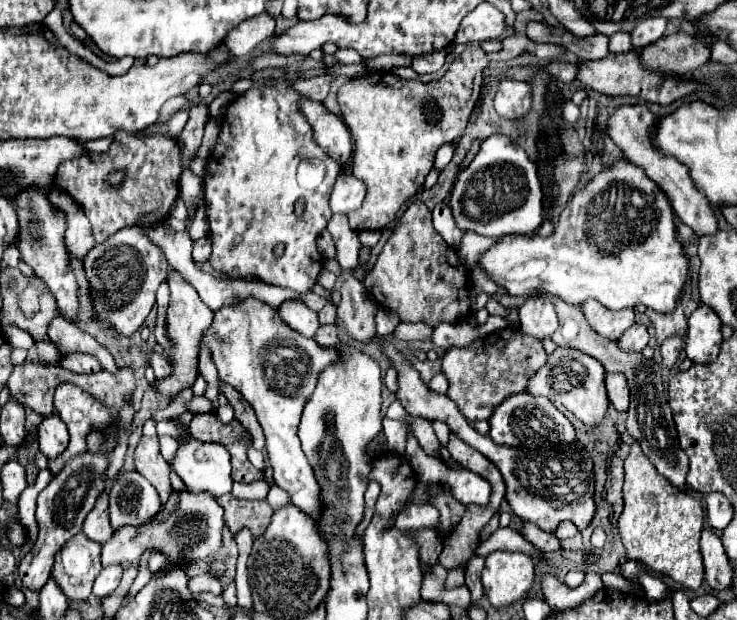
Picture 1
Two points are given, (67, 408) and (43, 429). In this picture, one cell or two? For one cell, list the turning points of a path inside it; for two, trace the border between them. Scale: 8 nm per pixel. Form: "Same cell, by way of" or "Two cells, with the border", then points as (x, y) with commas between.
Two cells, with the border (49, 461), (55, 461), (60, 454), (64, 453), (69, 444), (69, 430), (64, 421), (55, 413)

